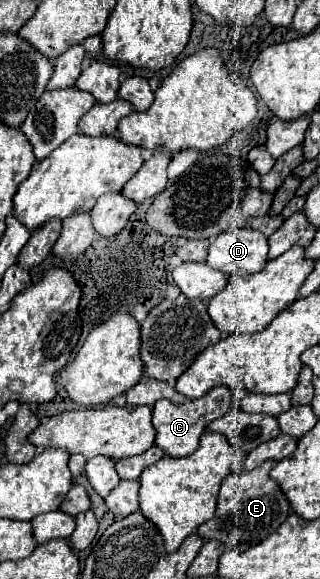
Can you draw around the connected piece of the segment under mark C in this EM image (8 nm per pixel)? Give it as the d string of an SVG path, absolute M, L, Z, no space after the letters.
M216 386L210 392L206 392L202 398L188 400L184 404L170 404L168 400L158 400L152 412L152 426L156 430L154 444L172 458L190 456L198 448L198 440L206 430L206 424L224 416L230 410L230 400L232 400L232 390L228 390L226 386Z

